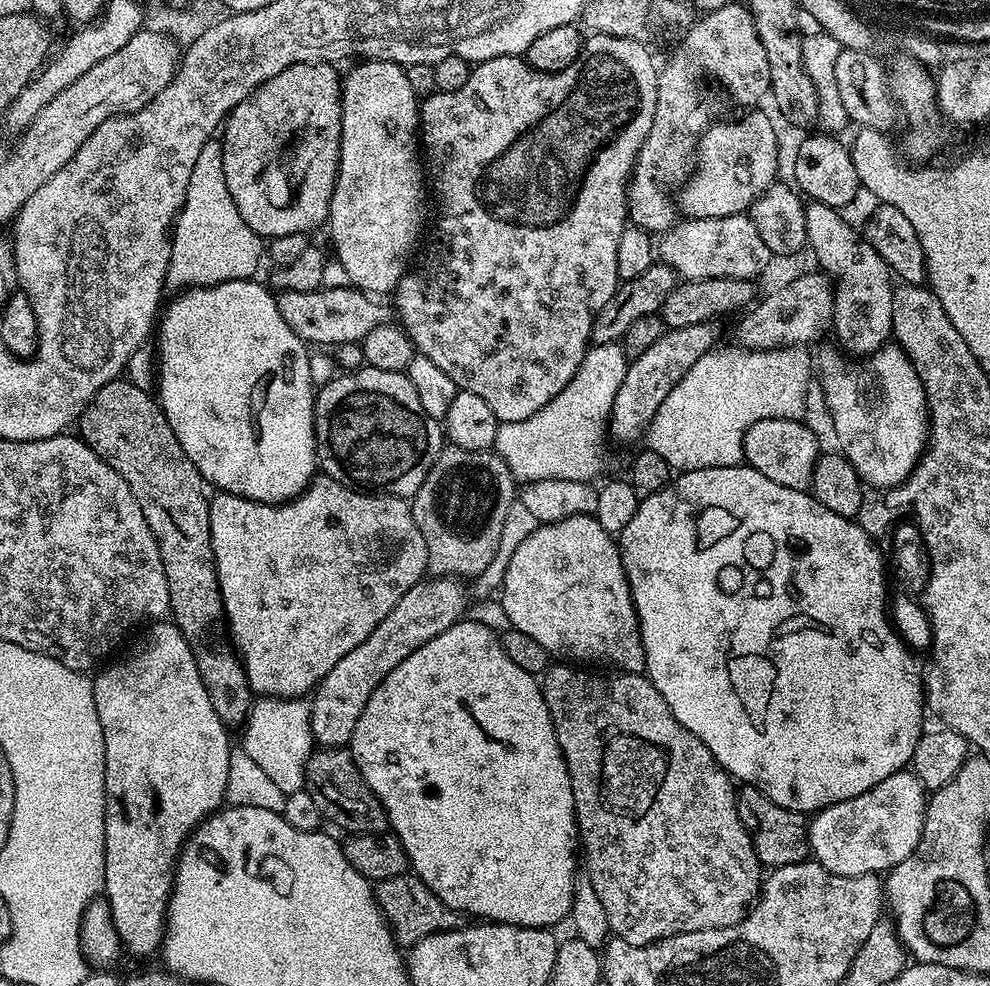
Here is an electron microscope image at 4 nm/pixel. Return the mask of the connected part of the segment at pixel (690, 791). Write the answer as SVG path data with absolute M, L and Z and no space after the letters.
M556 662L542 673L542 687L544 701L554 722L554 734L558 738L558 746L562 750L570 774L576 811L576 830L579 843L582 845L582 864L595 892L598 893L598 899L602 901L602 910L606 910L606 922L611 935L622 938L634 946L642 946L667 936L677 936L680 932L734 926L744 917L746 909L760 894L762 865L758 854L752 848L752 835L749 834L748 827L740 821L738 792L732 777L716 763L714 754L706 750L704 743L694 734L690 734L690 730L686 730L682 722L674 718L670 706L666 706L666 698L662 698L662 694L654 690L647 675L617 671L616 676L603 676L600 672L603 671L573 666L568 662Z

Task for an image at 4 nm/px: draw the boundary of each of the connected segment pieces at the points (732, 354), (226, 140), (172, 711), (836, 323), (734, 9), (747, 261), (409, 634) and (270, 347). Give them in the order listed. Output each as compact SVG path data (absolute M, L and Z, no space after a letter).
M731 346L717 347L707 352L666 394L666 402L658 406L658 414L650 422L646 433L647 447L654 454L662 454L668 467L680 472L693 472L707 468L735 468L744 458L744 435L754 422L762 418L786 418L799 420L808 404L808 383L814 380L814 360L808 357L804 346L768 348L764 352L753 352L751 348Z
M295 64L282 74L274 74L262 86L258 86L238 106L234 106L232 113L222 125L222 174L226 174L226 190L230 190L230 198L234 198L234 206L238 206L238 214L242 214L242 222L250 226L261 238L271 238L282 234L311 233L311 228L316 228L325 223L330 210L330 202L336 185L336 175L340 165L340 139L342 138L342 98L340 97L341 73L331 64Z
M156 622L148 630L149 632L133 646L129 656L122 657L117 664L112 664L109 668L101 667L92 680L94 710L98 710L98 722L102 722L104 735L104 886L102 892L112 911L114 926L117 928L123 947L136 956L148 956L164 943L168 899L172 896L172 881L176 875L176 862L180 858L180 850L188 840L188 835L213 812L219 812L225 803L227 774L231 752L234 749L231 743L228 744L229 729L220 721L218 714L214 714L214 706L210 706L210 694L206 694L206 686L202 686L193 645L189 644L188 639L180 633L180 628L174 622Z
M809 203L805 207L807 247L816 255L819 271L834 281L832 322L840 344L856 358L865 358L893 339L894 275L857 229L840 217L837 209Z
M727 2L721 9L703 13L701 19L684 36L684 48L688 56L700 68L705 68L740 104L756 106L763 96L769 95L770 62L766 62L766 50L754 30L754 18L743 3Z
M751 215L723 216L722 218L681 219L658 240L658 256L681 281L706 278L734 278L755 281L774 260L762 242L762 234L754 226Z
M438 576L418 581L402 598L398 598L398 606L374 626L370 638L350 654L338 658L330 674L326 674L316 685L310 696L312 713L310 714L310 730L312 739L321 748L342 748L351 745L354 726L358 726L358 718L362 718L362 710L374 694L376 687L418 646L430 642L442 630L454 626L456 621L465 615L470 604L470 596L459 579L451 576Z
M253 278L251 280L224 280L221 284L212 284L209 288L190 288L187 289L172 305L163 309L162 315L158 320L158 336L160 332L160 356L158 352L158 388L160 384L160 392L158 391L158 399L160 408L166 414L166 422L170 422L170 430L174 430L174 434L178 438L178 442L182 446L182 450L186 450L186 458L190 458L190 462L194 462L194 466L198 466L198 470L202 474L202 478L213 489L229 492L230 494L238 494L242 498L250 498L257 500L263 504L284 504L288 500L299 496L308 483L311 482L312 477L317 475L318 461L316 459L316 393L317 389L313 387L310 378L310 348L303 340L298 338L298 334L294 334L294 330L290 330L290 326L286 326L286 321L282 319L282 314L278 314L278 306L276 305L276 296L273 293L268 293L262 285L259 284L259 279Z

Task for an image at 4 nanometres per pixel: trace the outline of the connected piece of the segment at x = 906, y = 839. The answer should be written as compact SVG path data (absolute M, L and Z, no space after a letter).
M911 770L882 778L866 794L832 804L815 813L808 825L811 859L836 876L884 874L916 851L922 838L926 789Z

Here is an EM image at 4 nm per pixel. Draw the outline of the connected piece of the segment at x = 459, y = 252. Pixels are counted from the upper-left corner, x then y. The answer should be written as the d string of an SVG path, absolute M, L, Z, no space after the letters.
M592 34L585 39L584 49L578 54L578 58L574 62L570 62L570 66L566 66L566 70L561 72L539 72L528 65L528 61L518 56L503 56L502 58L490 58L483 60L481 64L475 65L471 69L471 76L464 86L454 90L453 93L444 93L435 91L430 96L423 97L420 104L420 127L418 129L418 140L422 145L422 156L426 161L426 176L430 181L430 200L436 203L436 225L431 228L426 236L424 248L424 261L420 265L409 267L408 271L398 282L398 286L394 289L394 297L396 296L396 312L399 323L412 339L412 347L417 353L426 358L430 358L430 362L434 362L434 366L440 367L450 382L454 382L457 389L470 394L478 394L478 398L483 398L490 405L490 410L494 410L497 421L500 424L509 424L510 422L522 422L526 418L530 418L534 414L538 414L538 410L542 410L542 406L546 406L546 402L553 400L555 396L567 388L571 380L576 379L576 371L579 370L580 364L584 361L584 355L587 354L592 338L592 323L597 314L602 310L602 306L606 306L606 302L610 302L610 298L615 294L620 275L618 274L618 238L622 238L622 230L626 227L628 220L628 181L632 178L632 167L636 164L638 158L638 150L642 150L642 142L646 142L646 134L650 134L650 126L654 122L654 110L656 109L656 91L658 90L658 64L652 61L652 56L647 52L645 45L638 40L630 38L614 38L610 34Z

